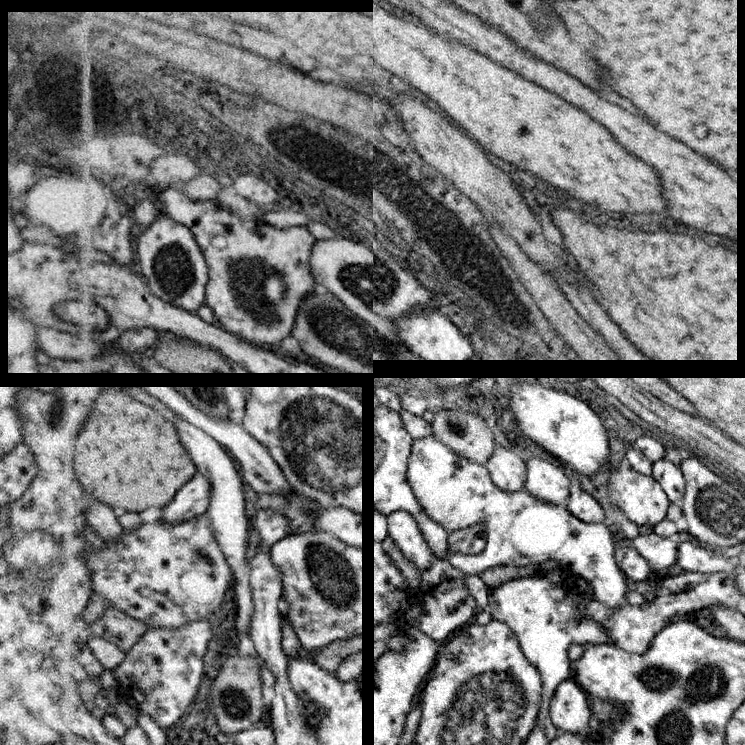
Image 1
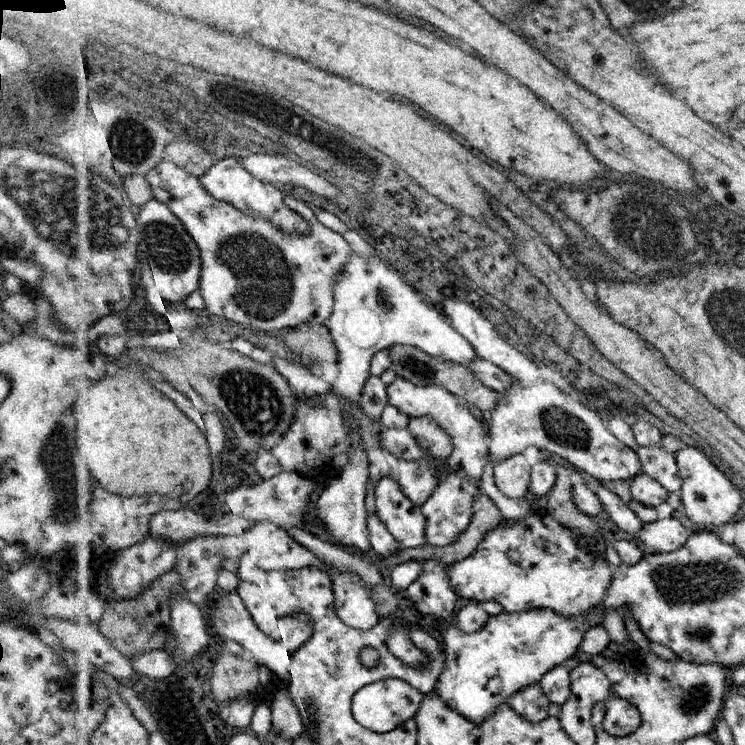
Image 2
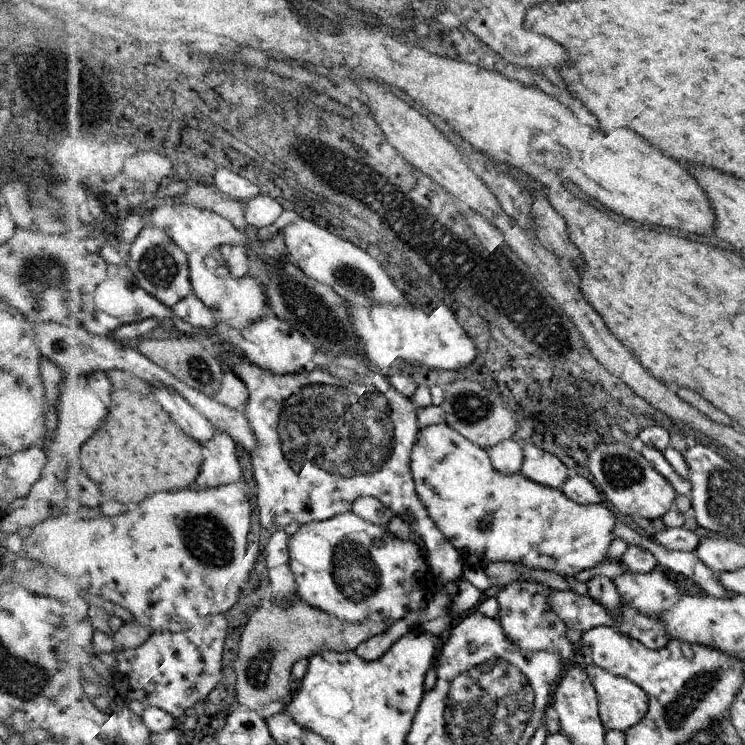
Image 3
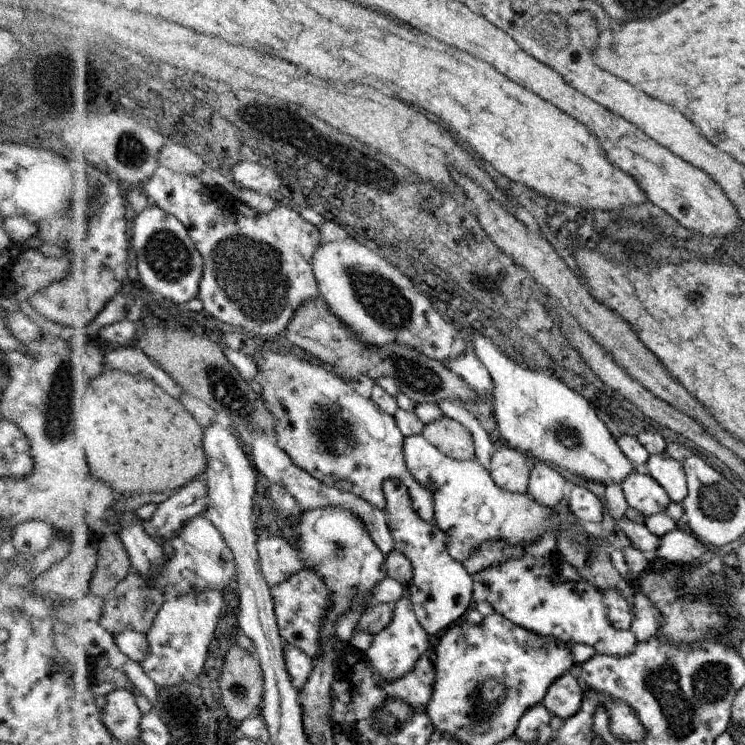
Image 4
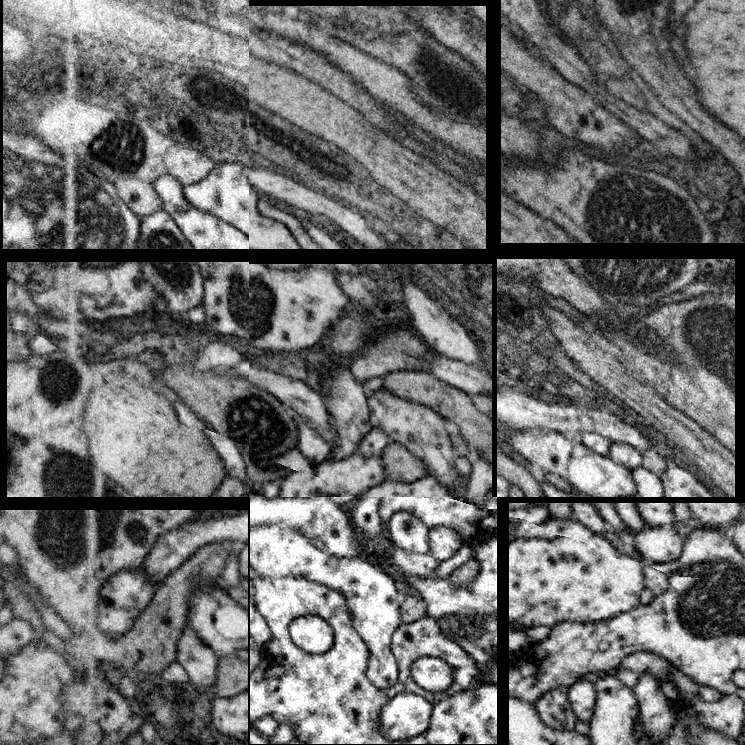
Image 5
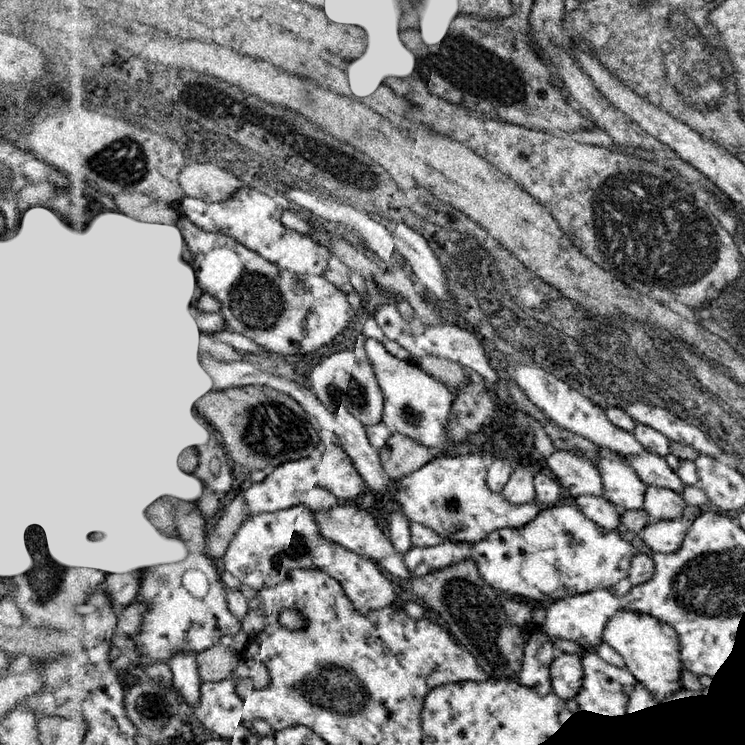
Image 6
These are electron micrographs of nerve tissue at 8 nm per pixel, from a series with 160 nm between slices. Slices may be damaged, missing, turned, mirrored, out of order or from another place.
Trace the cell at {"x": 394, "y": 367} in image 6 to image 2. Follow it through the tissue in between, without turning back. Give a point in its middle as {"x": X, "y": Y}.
{"x": 471, "y": 451}

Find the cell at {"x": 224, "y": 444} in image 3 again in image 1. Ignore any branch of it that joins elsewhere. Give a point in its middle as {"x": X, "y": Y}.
{"x": 195, "y": 500}

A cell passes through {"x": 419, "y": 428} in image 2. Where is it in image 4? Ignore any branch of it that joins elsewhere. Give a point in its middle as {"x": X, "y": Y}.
{"x": 451, "y": 438}

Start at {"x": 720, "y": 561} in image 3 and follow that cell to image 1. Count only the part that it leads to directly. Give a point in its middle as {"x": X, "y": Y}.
{"x": 692, "y": 559}

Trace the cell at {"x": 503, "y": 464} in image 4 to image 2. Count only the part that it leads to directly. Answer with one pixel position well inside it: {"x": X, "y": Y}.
{"x": 513, "y": 476}

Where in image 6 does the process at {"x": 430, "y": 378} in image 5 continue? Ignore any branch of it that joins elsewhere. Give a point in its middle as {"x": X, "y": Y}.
{"x": 448, "y": 372}

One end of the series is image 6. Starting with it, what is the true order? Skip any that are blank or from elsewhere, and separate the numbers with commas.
6, 5, 2, 4, 1, 3

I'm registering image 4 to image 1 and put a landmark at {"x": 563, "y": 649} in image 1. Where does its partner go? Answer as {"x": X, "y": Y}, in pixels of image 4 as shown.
{"x": 562, "y": 644}

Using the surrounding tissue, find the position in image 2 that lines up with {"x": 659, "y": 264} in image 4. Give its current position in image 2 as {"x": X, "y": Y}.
{"x": 656, "y": 254}

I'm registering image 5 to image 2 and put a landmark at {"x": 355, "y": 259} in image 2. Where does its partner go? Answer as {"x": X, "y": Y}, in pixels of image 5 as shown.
{"x": 341, "y": 279}

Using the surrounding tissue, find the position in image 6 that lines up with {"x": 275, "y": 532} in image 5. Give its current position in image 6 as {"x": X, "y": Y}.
{"x": 260, "y": 537}

